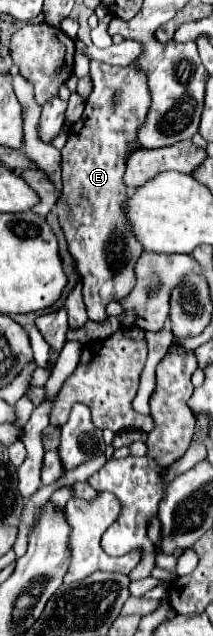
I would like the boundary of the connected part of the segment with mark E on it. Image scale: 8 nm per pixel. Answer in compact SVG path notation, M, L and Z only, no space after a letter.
M90 60L90 77L94 83L92 95L86 99L84 115L78 123L72 125L72 133L68 135L66 147L62 149L62 195L56 205L56 213L60 225L64 229L70 253L78 265L78 271L84 277L84 303L88 309L88 317L92 321L106 319L106 303L118 301L130 293L136 283L134 265L142 253L140 243L130 235L128 223L122 213L122 201L128 197L126 187L122 183L124 175L124 161L128 153L128 143L134 143L138 127L144 123L148 107L150 107L150 91L146 85L146 75L138 67L129 65L119 67Z

